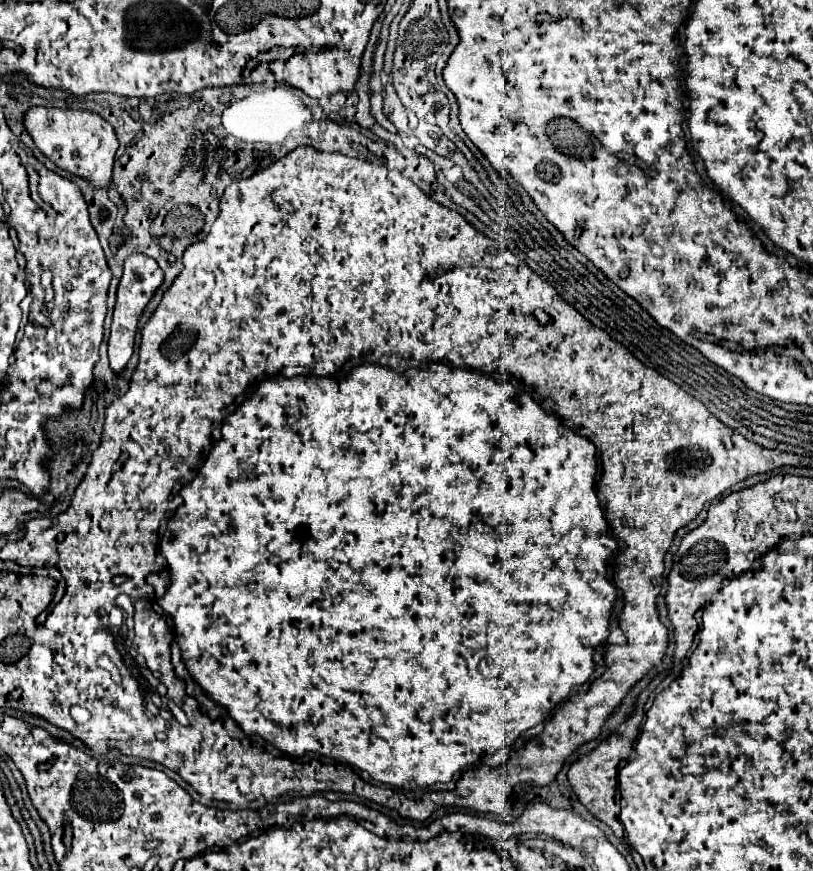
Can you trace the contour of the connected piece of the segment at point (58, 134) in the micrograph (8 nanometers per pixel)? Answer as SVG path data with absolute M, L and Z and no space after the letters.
M31 107L23 115L23 127L33 137L37 149L63 171L87 179L93 187L107 187L111 183L113 159L119 141L115 137L113 127L101 115L85 109Z

